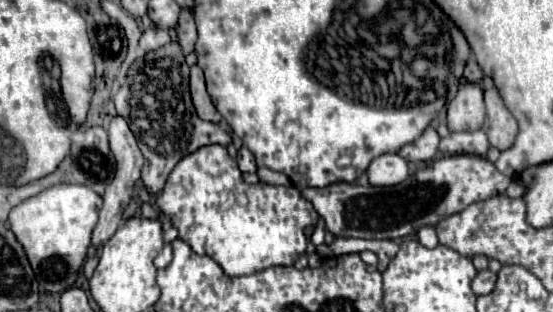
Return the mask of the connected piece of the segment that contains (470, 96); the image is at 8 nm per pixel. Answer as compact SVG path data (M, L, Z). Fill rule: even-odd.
M465 82L447 106L447 128L449 132L475 132L481 128L483 118L483 90L477 84Z

